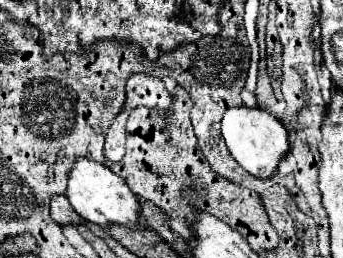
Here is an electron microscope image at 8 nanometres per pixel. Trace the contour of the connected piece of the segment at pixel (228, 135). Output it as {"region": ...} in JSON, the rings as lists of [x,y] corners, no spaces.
{"region":[[[237,107],[229,109],[221,121],[221,133],[227,143],[227,149],[231,151],[233,159],[251,175],[255,177],[271,177],[275,175],[279,163],[289,153],[287,143],[287,129],[275,119],[269,111],[263,109],[249,109],[249,107]]]}

